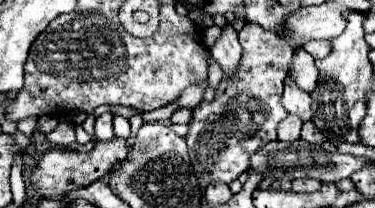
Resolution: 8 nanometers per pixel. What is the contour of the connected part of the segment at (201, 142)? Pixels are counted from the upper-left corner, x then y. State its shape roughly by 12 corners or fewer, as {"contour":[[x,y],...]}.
{"contour":[[253,23],[237,79],[193,109],[201,187],[247,171],[287,117],[293,49]]}

